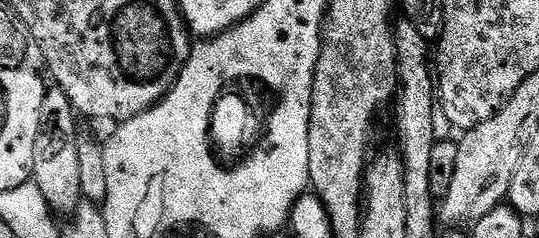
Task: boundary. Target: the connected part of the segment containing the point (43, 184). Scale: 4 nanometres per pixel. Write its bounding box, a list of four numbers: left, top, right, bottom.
[31,88,81,215]

